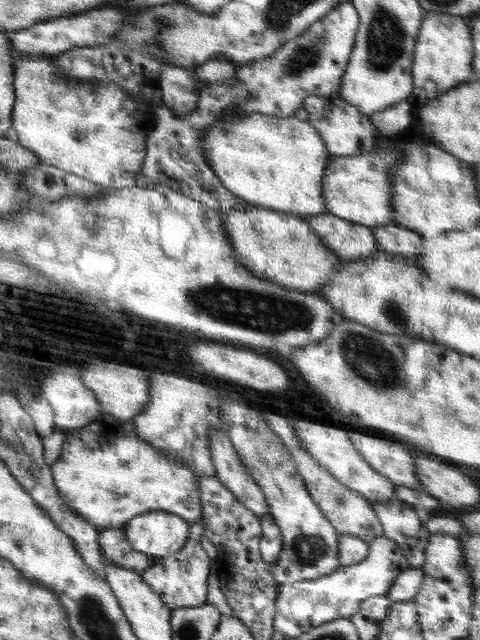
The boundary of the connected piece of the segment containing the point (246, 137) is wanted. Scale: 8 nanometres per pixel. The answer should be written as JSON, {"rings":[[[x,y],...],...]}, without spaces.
{"rings":[[[261,113],[242,114],[235,120],[218,122],[205,139],[205,158],[211,164],[222,185],[235,196],[261,208],[271,208],[300,217],[329,214],[323,198],[323,179],[325,167],[333,157],[325,148],[319,133],[307,122],[295,116],[291,118],[274,117]]]}

